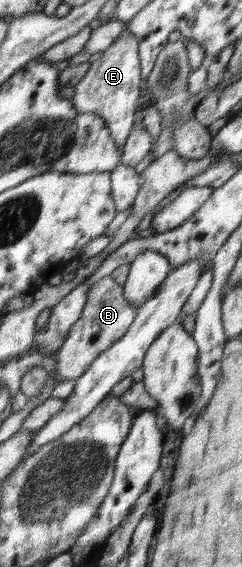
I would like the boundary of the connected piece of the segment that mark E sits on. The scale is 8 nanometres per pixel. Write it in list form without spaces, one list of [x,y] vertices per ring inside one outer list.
[[[128,22],[114,40],[114,43],[104,50],[102,57],[92,61],[90,69],[80,83],[71,89],[70,99],[79,113],[95,112],[110,125],[111,136],[123,148],[126,138],[132,131],[134,114],[136,114],[139,92],[144,79],[141,75],[141,65],[138,53],[138,38],[132,35]]]

